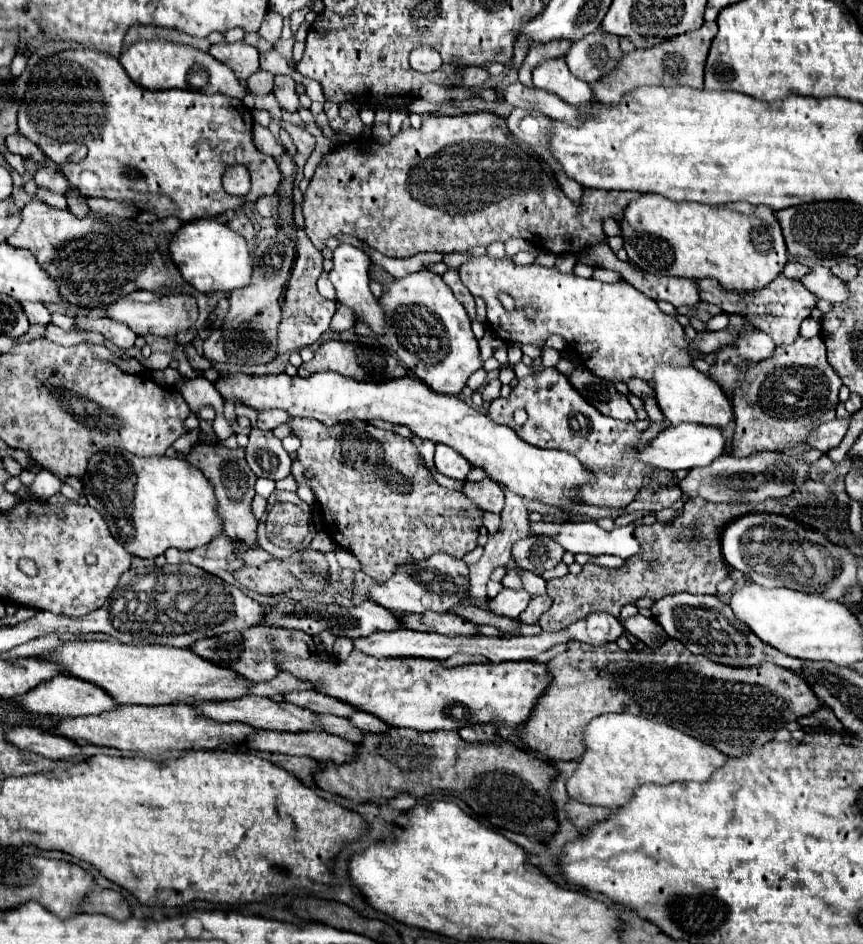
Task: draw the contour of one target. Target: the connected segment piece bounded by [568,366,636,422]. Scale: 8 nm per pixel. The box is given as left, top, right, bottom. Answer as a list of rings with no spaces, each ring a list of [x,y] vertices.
[[[580,366],[568,376],[570,384],[578,390],[578,394],[592,404],[596,410],[600,410],[604,416],[626,420],[626,422],[636,422],[636,412],[630,406],[628,398],[620,394],[612,382],[602,380],[594,376],[588,368]]]

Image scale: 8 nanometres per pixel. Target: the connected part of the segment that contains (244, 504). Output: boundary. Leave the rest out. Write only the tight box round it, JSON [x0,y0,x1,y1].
[178,442,256,546]

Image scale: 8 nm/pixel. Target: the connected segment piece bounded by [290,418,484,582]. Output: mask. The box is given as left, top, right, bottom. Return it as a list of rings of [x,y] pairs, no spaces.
[[[290,418],[290,426],[302,442],[298,450],[298,464],[304,470],[314,472],[306,484],[316,494],[324,524],[334,530],[328,532],[330,538],[344,550],[352,552],[358,558],[362,572],[370,578],[380,582],[388,580],[402,560],[422,560],[438,550],[444,550],[454,558],[462,558],[476,548],[478,528],[482,526],[484,512],[478,510],[478,506],[464,492],[442,488],[422,464],[422,458],[418,456],[418,450],[410,438],[390,430],[378,430],[362,420],[326,426],[314,418]]]

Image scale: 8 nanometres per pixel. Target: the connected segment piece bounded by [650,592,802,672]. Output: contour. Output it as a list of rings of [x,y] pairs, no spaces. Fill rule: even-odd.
[[[674,594],[674,596],[666,596],[658,602],[652,604],[652,618],[664,628],[664,632],[686,644],[686,648],[694,654],[702,654],[708,660],[714,660],[718,664],[726,664],[726,666],[734,666],[734,668],[754,668],[762,662],[776,662],[782,668],[790,668],[794,672],[798,672],[802,668],[802,660],[798,658],[790,658],[782,652],[778,652],[776,648],[764,644],[762,640],[758,640],[748,626],[744,626],[742,622],[738,622],[730,610],[728,604],[720,602],[716,596],[694,596],[694,594]]]

